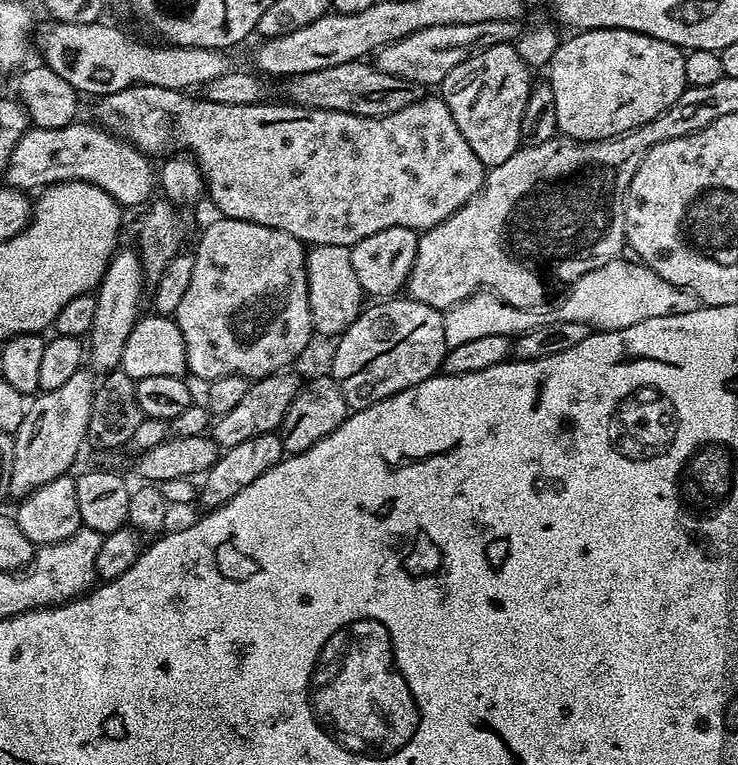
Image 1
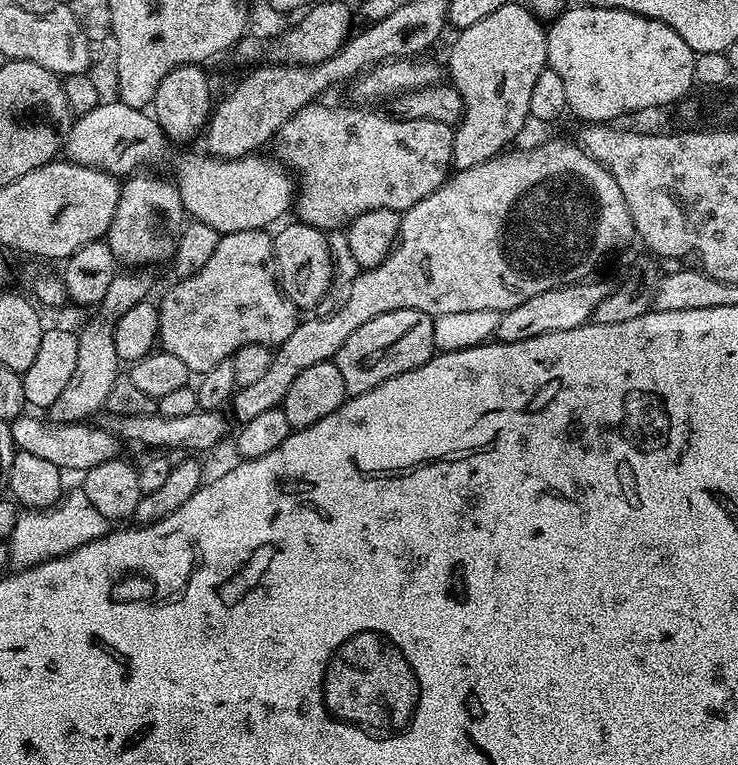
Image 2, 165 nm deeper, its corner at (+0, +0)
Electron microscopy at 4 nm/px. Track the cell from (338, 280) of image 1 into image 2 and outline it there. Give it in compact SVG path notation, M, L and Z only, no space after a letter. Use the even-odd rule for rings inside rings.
M299 222L285 223L280 233L272 236L272 263L276 283L284 297L298 310L312 308L334 284L334 261L327 235L321 229Z

